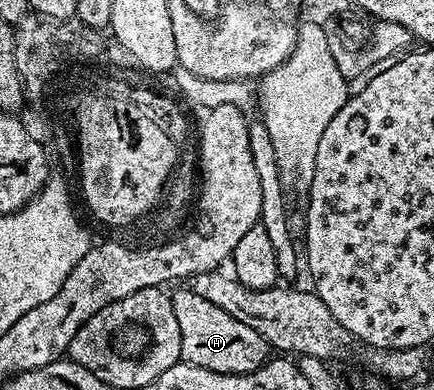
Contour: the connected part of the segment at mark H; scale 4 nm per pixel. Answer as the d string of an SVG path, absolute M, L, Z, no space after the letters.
M194 288L173 290L170 302L176 311L176 323L180 323L180 347L185 364L199 365L217 373L251 373L266 364L266 340L252 331L252 327L244 327L244 323L232 319L232 315L216 307L216 303L208 303Z

